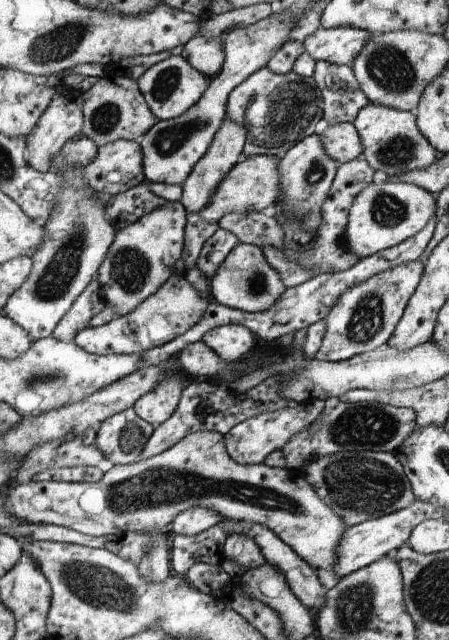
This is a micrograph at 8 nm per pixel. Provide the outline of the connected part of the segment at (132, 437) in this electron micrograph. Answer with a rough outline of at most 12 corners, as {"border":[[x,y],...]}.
{"border":[[131,407],[103,421],[96,445],[114,465],[140,460],[154,426]]}

